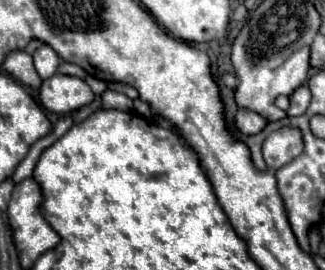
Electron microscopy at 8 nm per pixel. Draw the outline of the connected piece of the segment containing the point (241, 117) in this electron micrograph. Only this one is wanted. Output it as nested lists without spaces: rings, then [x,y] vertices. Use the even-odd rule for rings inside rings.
[[[238,109],[238,113],[236,113],[236,127],[244,135],[254,135],[254,133],[260,133],[266,127],[266,119],[260,117],[258,113],[254,113],[252,109]]]

